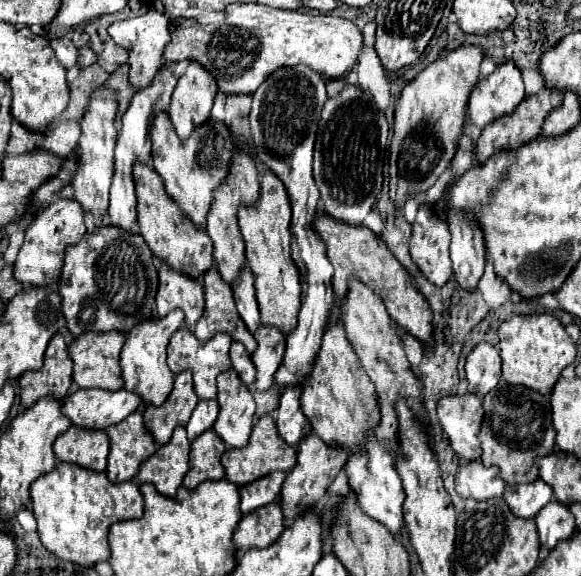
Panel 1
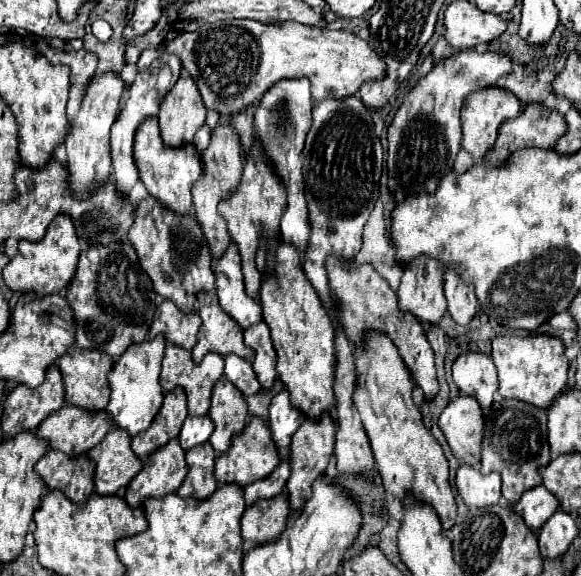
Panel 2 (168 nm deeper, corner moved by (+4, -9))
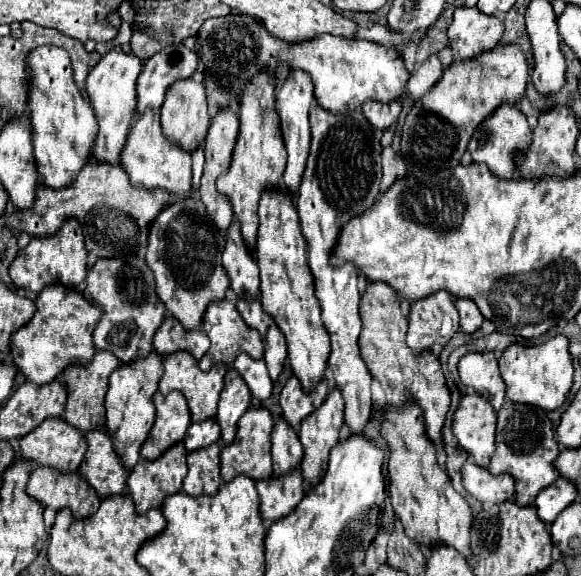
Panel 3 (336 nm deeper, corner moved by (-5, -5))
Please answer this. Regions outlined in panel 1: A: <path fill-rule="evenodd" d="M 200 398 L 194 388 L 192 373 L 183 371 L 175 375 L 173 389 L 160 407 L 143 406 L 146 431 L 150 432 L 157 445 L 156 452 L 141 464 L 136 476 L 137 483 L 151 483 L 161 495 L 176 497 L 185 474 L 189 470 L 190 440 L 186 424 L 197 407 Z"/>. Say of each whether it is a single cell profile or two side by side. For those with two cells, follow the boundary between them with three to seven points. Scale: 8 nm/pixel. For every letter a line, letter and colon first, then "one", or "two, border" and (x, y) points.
A: two, border (185, 427), (178, 426), (165, 443), (157, 446)

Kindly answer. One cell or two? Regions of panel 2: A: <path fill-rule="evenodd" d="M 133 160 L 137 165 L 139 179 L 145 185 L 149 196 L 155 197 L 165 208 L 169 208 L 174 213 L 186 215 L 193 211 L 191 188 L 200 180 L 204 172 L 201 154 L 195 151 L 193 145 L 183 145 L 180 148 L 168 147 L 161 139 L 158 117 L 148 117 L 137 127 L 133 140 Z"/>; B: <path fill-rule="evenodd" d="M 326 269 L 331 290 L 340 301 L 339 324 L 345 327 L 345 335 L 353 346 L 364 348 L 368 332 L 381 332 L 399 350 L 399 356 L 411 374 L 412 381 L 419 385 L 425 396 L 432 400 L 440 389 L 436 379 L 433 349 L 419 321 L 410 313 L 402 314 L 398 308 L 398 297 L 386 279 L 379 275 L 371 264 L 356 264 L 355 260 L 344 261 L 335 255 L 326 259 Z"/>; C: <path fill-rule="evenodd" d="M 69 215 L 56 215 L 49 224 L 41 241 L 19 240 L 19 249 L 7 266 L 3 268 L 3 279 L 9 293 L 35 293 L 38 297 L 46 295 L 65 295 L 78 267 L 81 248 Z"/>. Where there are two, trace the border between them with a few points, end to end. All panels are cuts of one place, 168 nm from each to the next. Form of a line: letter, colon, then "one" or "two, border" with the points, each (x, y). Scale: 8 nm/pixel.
A: one
B: one
C: one

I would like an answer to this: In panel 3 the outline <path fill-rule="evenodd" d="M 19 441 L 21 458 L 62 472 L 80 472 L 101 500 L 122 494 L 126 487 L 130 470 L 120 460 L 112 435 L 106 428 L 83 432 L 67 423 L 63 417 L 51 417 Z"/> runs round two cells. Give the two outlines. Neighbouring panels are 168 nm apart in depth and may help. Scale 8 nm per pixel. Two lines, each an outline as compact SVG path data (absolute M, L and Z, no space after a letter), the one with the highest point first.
M51 417L19 440L20 457L62 472L77 472L84 462L88 441L85 432L67 423L63 417Z
M106 428L85 432L88 449L77 472L82 474L96 494L104 500L120 495L126 487L130 470L123 465L114 448L112 435Z

